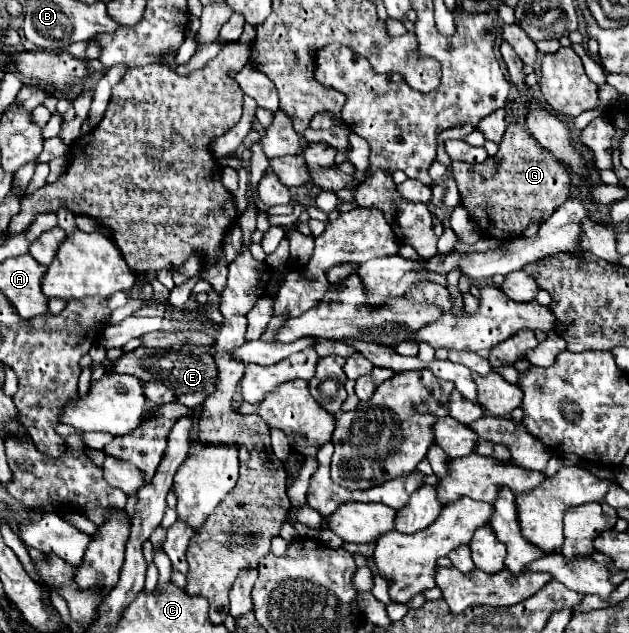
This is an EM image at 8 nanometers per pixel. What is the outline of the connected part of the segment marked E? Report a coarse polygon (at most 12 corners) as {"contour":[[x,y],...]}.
{"contour":[[192,348],[126,352],[118,372],[160,380],[198,408],[216,392],[212,354]]}

